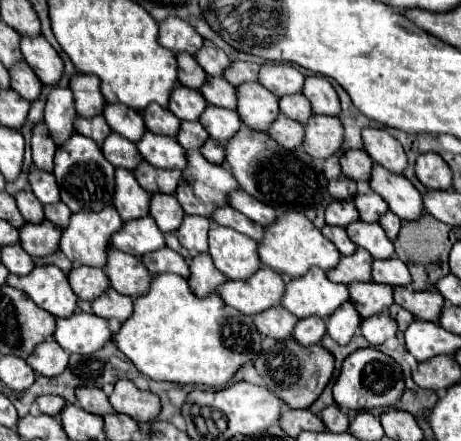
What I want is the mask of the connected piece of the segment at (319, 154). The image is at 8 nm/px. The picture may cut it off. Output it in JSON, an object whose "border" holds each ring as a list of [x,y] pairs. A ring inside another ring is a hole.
{"border":[[[312,115],[304,125],[304,129],[306,129],[306,139],[302,147],[314,159],[328,159],[342,151],[344,127],[340,127],[338,117]]]}

